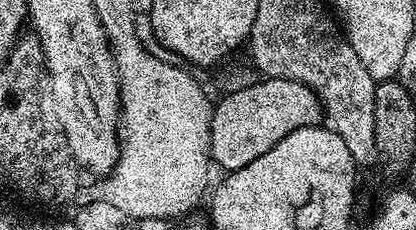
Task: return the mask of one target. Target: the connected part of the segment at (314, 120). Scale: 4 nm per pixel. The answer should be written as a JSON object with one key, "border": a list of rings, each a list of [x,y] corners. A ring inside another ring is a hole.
{"border":[[[263,77],[262,82],[241,86],[239,90],[230,90],[227,98],[217,99],[214,106],[214,115],[210,121],[210,153],[213,161],[223,166],[223,171],[239,170],[244,168],[244,164],[252,164],[256,156],[264,156],[268,148],[280,144],[284,136],[290,132],[296,132],[296,128],[305,126],[317,126],[323,121],[324,111],[322,102],[313,90],[294,80],[284,80],[283,78]]]}

